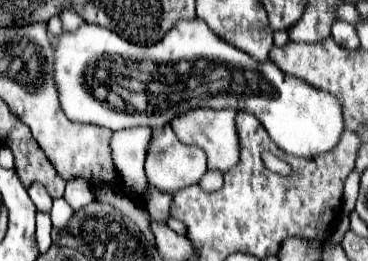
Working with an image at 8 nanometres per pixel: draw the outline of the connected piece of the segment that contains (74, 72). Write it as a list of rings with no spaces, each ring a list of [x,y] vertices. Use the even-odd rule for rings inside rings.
[[[198,17],[192,21],[178,21],[168,35],[148,47],[140,47],[134,43],[124,41],[114,31],[88,25],[84,23],[76,31],[64,31],[54,37],[54,83],[58,89],[60,105],[64,115],[70,121],[76,123],[92,123],[100,127],[108,127],[110,131],[130,129],[130,127],[164,127],[174,117],[198,109],[198,107],[230,107],[236,111],[252,113],[260,119],[260,123],[266,127],[270,139],[284,151],[294,157],[302,159],[316,159],[318,155],[324,155],[332,151],[342,133],[344,133],[344,117],[342,117],[342,105],[340,101],[326,93],[318,91],[294,77],[284,75],[274,63],[254,61],[244,51],[238,51],[230,43],[216,37],[210,27],[200,21]],[[98,89],[106,89],[106,99],[96,99],[94,93]]]

